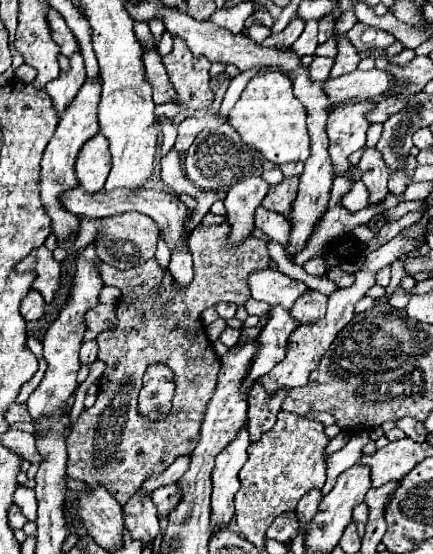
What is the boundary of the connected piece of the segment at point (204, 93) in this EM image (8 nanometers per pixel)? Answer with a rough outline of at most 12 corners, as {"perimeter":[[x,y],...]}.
{"perimeter":[[183,40],[163,64],[175,104],[197,110],[215,100],[211,62],[195,60]]}

